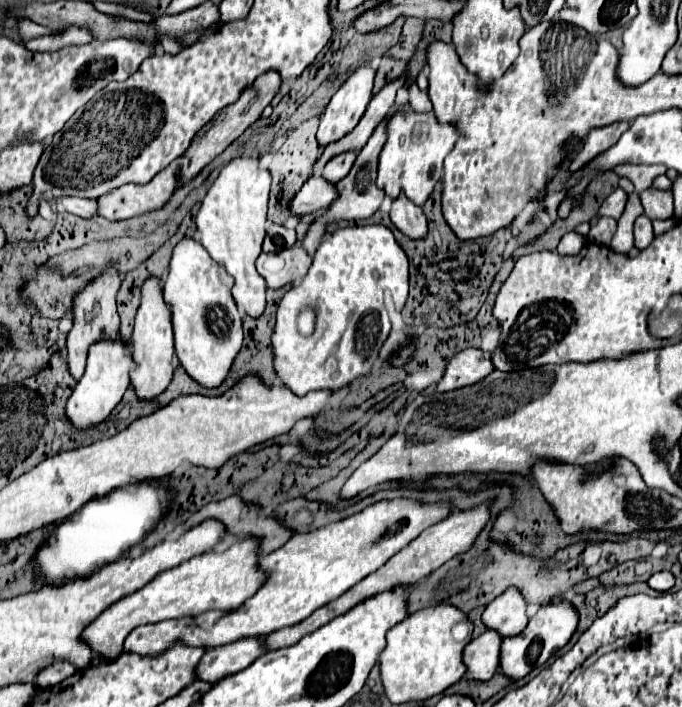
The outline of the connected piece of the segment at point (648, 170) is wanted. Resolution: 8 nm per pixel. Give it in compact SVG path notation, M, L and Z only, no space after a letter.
M621 164L615 168L619 176L627 176L635 184L635 194L647 190L655 176L665 174L665 166L645 166L645 164Z

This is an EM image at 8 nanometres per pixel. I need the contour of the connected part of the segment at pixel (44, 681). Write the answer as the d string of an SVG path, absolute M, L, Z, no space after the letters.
M55 662L55 664L51 664L49 668L41 670L35 682L37 682L39 688L49 688L49 686L55 686L55 684L59 684L61 680L69 678L71 674L73 674L73 666L71 666L69 662Z

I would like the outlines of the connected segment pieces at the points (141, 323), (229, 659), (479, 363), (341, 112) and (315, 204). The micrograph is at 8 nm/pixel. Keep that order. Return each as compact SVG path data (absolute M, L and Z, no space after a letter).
M149 276L141 286L141 306L137 310L131 340L133 340L133 360L135 360L135 370L131 372L131 386L135 388L139 398L155 398L171 382L173 356L175 356L169 302L165 302L165 298L163 298L161 278L157 278L157 276Z
M243 638L241 642L231 642L229 646L217 646L205 652L197 666L197 678L205 682L219 682L221 678L245 670L253 658L265 654L265 638Z
M467 348L447 364L445 376L441 378L437 390L449 392L463 386L471 386L481 378L489 376L491 372L493 372L491 352L483 352L479 348Z
M361 64L343 80L343 84L333 94L321 116L317 132L317 140L321 142L321 146L327 146L329 142L343 138L357 126L371 100L373 78L373 64Z
M311 176L309 182L305 182L301 190L289 200L287 210L291 216L301 218L321 208L327 208L335 198L337 198L337 192L331 182L327 182L321 176Z

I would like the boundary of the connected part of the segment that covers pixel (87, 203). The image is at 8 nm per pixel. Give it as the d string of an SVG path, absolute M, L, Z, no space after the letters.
M61 198L61 204L67 212L79 214L83 218L89 218L91 214L95 214L95 202L89 198Z

